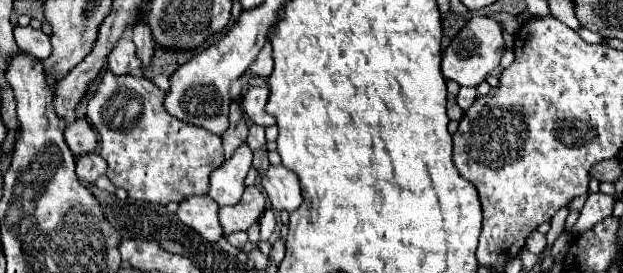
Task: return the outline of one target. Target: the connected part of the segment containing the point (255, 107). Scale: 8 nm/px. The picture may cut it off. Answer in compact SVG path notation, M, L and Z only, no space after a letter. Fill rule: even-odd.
M249 87L247 93L243 95L243 111L253 121L255 125L269 127L275 125L275 117L265 111L265 103L269 99L269 89L267 87Z

